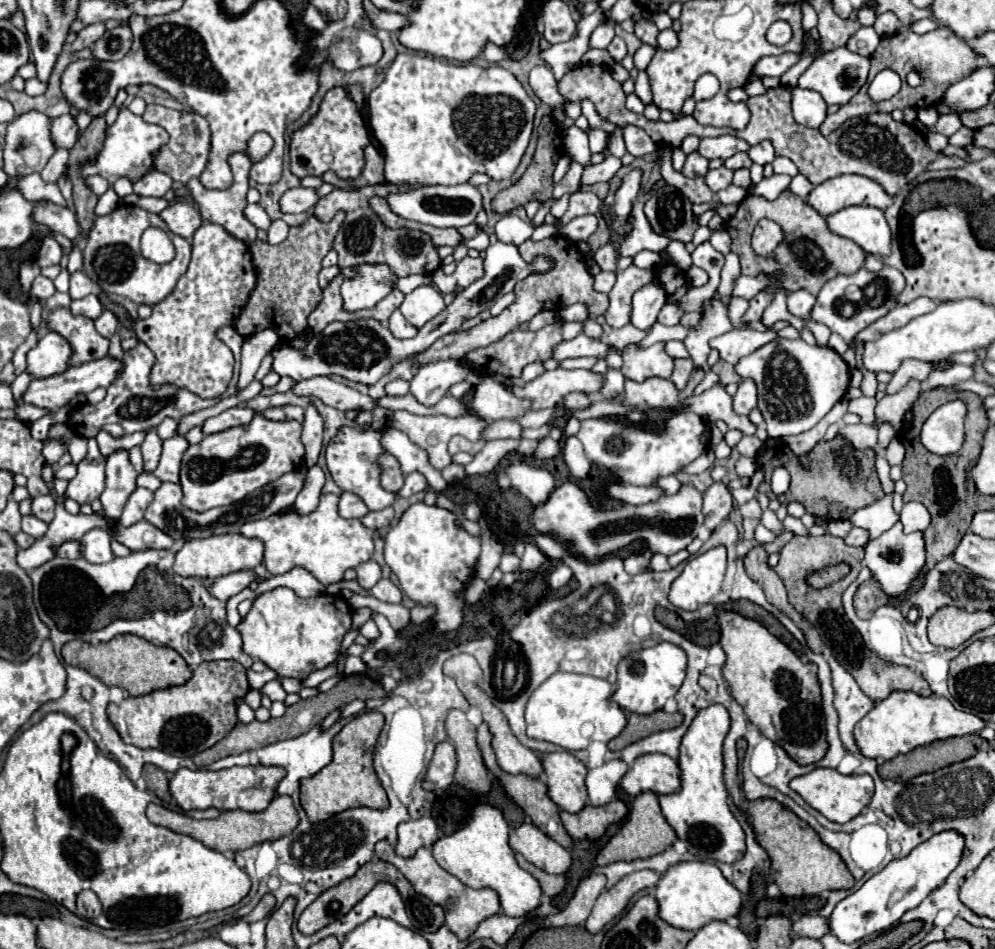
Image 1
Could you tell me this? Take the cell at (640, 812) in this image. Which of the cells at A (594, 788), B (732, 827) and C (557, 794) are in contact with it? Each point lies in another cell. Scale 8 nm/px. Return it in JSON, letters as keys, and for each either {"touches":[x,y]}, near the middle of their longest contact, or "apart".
{"A":"apart","B":{"touches":[665,818]},"C":"apart"}

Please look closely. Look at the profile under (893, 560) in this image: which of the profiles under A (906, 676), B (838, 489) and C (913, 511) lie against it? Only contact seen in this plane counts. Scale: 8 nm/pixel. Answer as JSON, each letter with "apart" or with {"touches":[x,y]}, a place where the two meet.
{"A":{"touches":[863,557]},"B":"apart","C":{"touches":[905,531]}}

